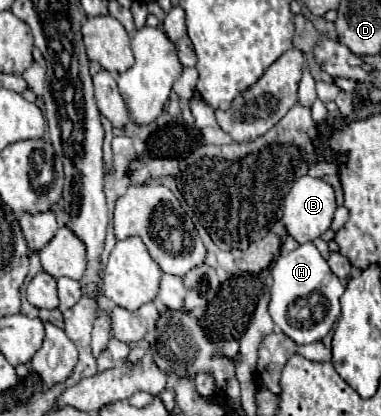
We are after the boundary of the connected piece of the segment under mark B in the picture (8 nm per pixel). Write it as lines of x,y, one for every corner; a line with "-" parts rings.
302,175
284,199
284,217
282,217
282,221
288,229
288,233
298,243
308,243
308,241
314,241
316,237
320,237
330,227
334,211
336,211
334,189
324,179

